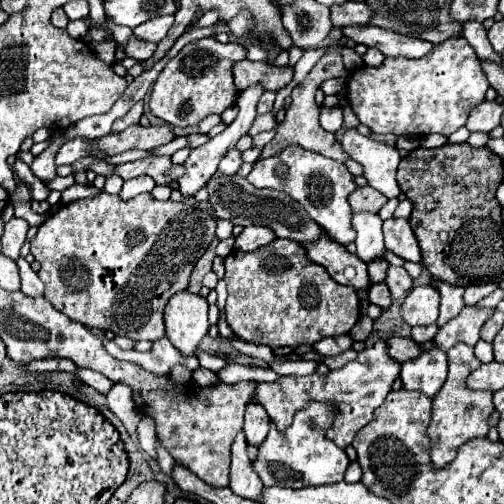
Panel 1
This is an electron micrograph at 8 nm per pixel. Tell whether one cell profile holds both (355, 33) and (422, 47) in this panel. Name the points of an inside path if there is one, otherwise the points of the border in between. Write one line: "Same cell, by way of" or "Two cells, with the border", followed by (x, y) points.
Same cell, by way of (389, 40)

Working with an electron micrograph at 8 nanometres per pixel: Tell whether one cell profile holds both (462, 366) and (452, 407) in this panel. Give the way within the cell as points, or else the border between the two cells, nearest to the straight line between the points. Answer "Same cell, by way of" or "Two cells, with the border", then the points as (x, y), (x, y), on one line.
Same cell, by way of (452, 386)

